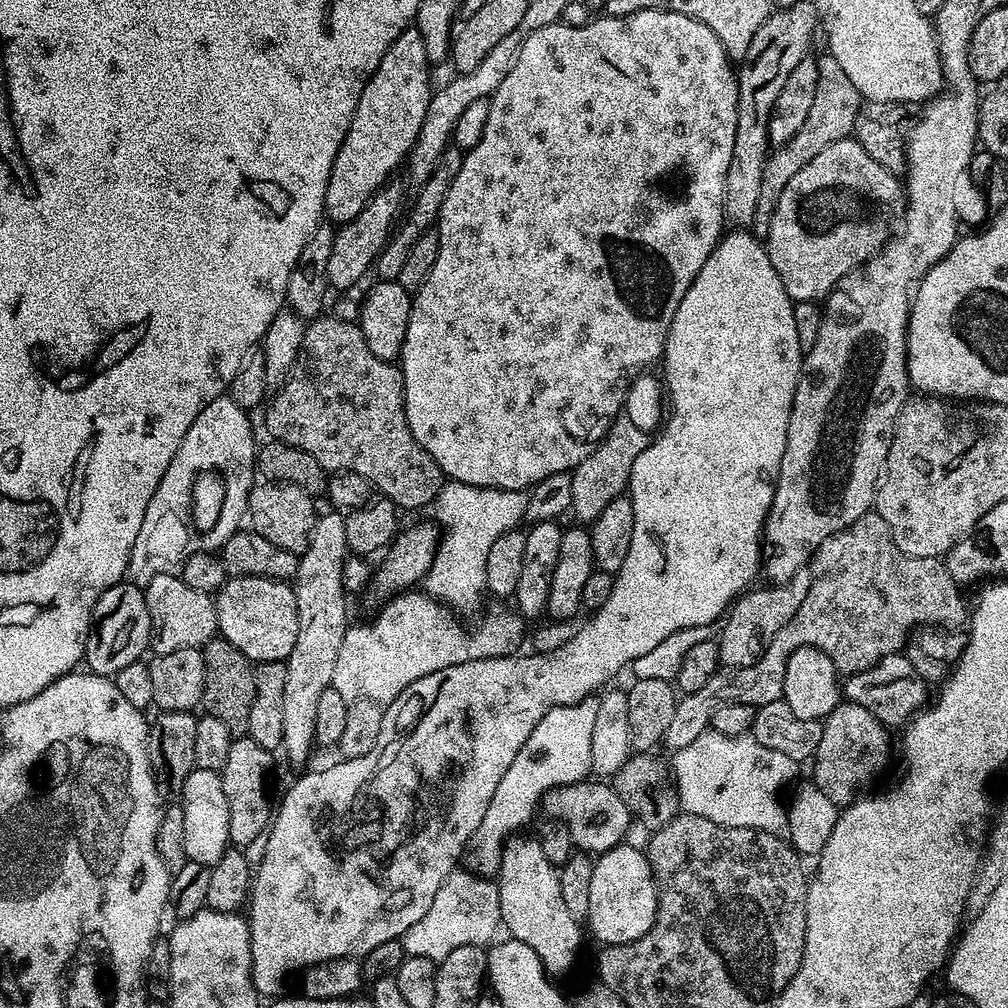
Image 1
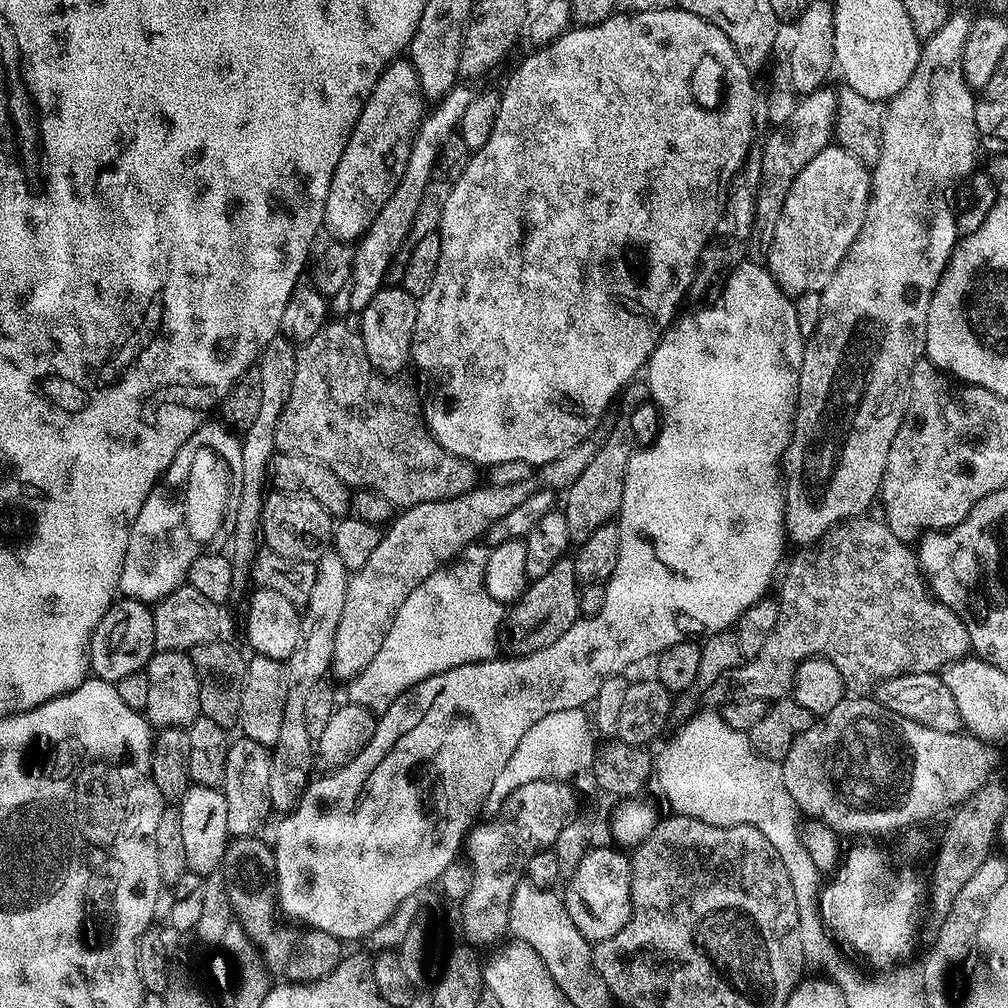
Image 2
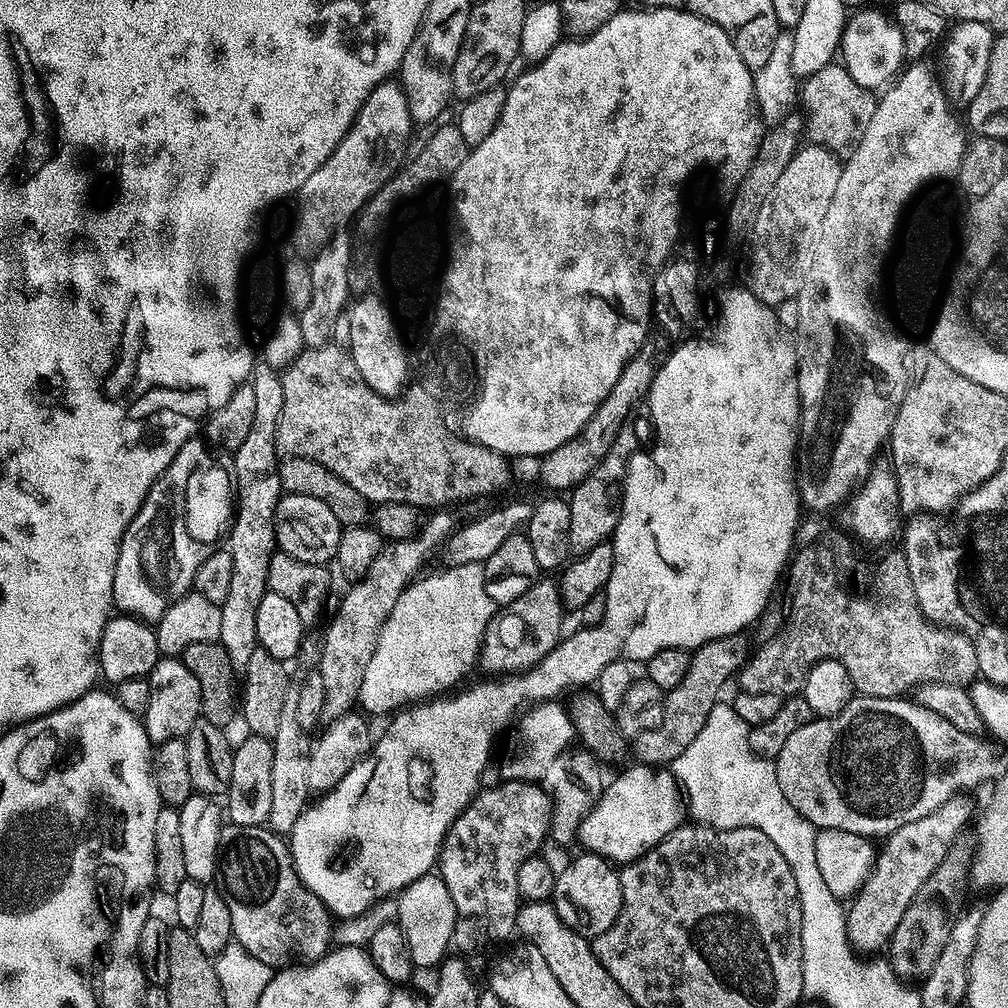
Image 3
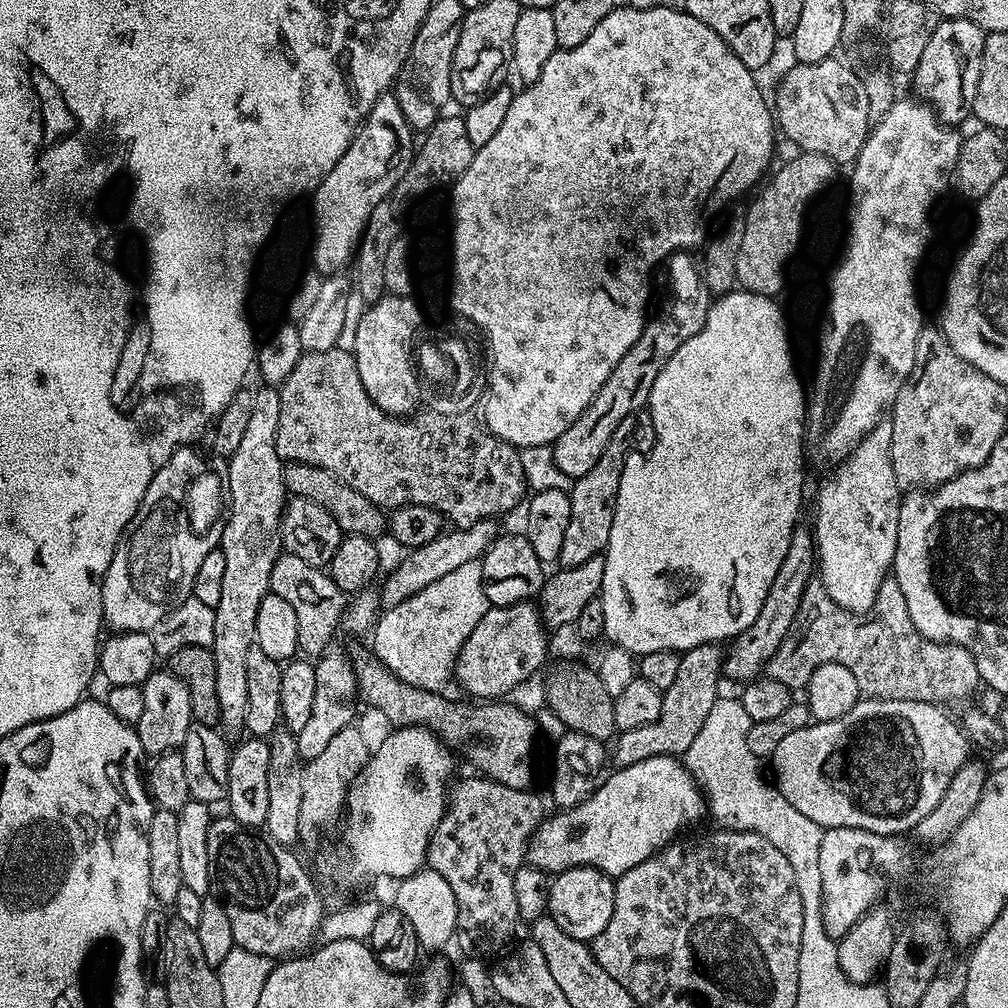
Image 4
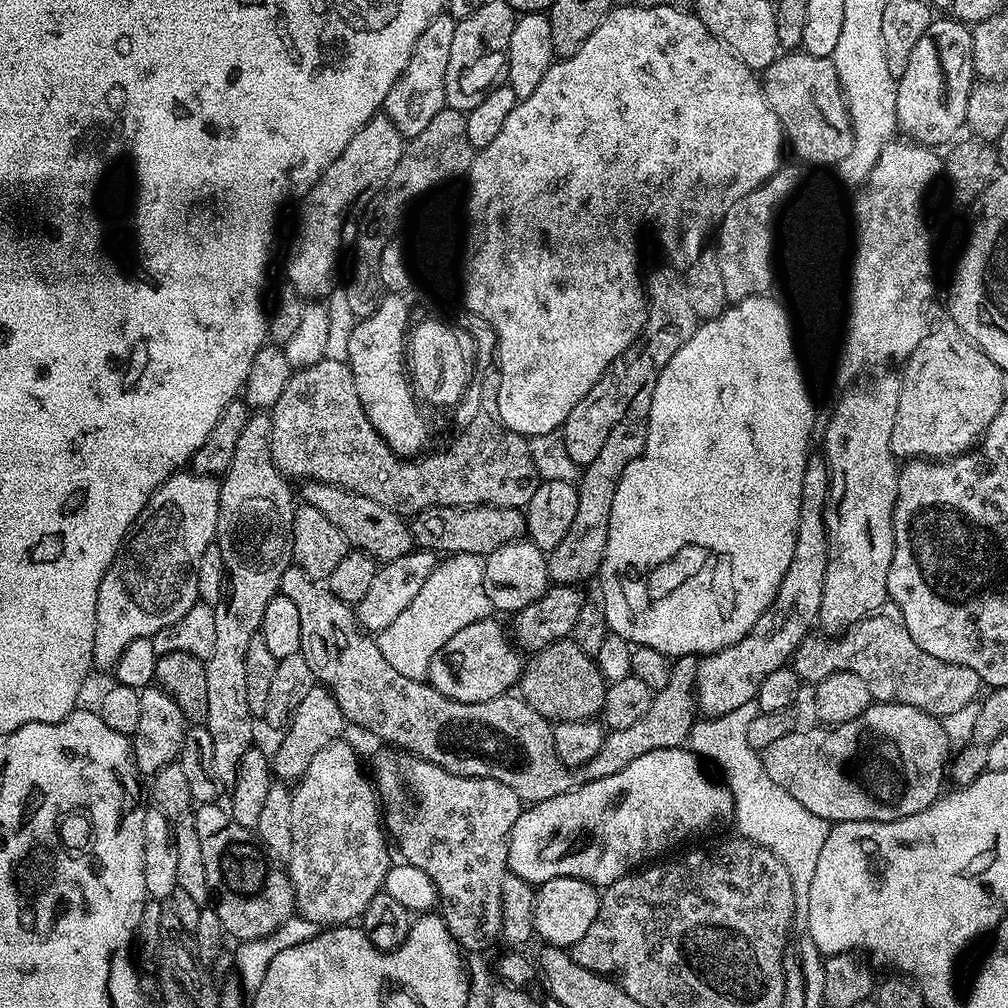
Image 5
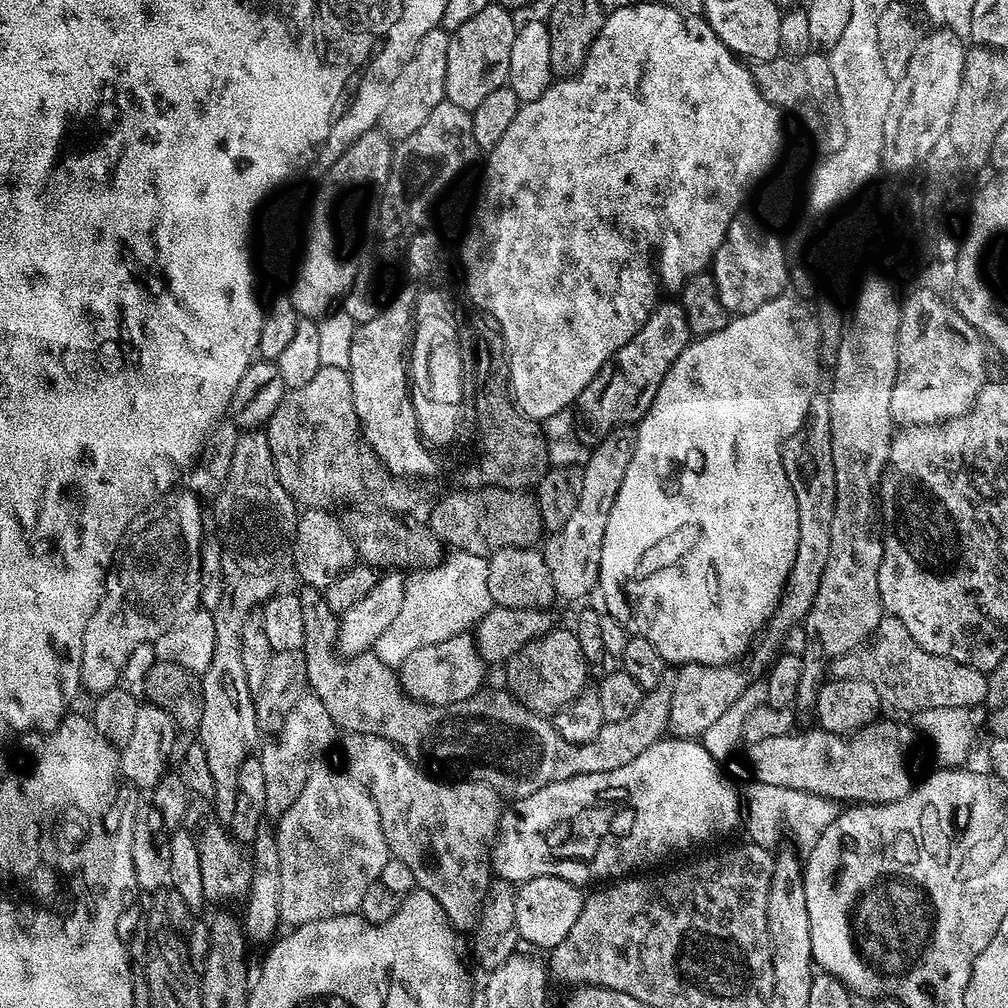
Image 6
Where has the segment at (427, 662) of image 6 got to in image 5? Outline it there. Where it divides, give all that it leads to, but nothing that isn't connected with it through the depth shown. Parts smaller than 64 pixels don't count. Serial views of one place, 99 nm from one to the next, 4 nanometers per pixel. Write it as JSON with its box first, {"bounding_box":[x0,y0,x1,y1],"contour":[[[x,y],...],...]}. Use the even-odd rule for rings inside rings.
{"bounding_box":[426,618,526,704],"contour":[[[495,618],[479,620],[454,634],[450,643],[430,662],[426,680],[447,700],[467,704],[490,702],[490,698],[511,693],[519,685],[526,667],[526,660],[519,654],[505,625],[503,628]]]}

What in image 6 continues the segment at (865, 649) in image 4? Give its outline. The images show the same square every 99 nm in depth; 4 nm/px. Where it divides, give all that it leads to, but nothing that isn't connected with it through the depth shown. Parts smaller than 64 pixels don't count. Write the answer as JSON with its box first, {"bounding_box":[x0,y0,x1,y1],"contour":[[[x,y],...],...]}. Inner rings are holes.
{"bounding_box":[872,615,988,714],"contour":[[[885,615],[879,628],[874,633],[876,645],[872,648],[872,660],[876,663],[874,683],[880,695],[881,705],[885,709],[893,708],[896,712],[915,714],[927,708],[963,708],[972,710],[975,704],[984,704],[988,699],[988,676],[976,668],[966,666],[962,662],[954,662],[945,656],[930,654],[930,650],[922,650],[914,638],[910,638],[910,630],[898,622],[898,618]]]}

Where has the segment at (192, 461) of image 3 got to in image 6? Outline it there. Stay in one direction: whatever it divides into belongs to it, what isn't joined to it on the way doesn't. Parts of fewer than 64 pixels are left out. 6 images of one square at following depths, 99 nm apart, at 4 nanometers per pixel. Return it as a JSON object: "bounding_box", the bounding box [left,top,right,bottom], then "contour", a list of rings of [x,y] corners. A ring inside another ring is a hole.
{"bounding_box":[80,490,206,698],"contour":[[[173,490],[157,500],[152,507],[146,509],[142,514],[138,514],[138,518],[134,518],[134,522],[130,522],[130,526],[124,531],[124,536],[120,540],[120,547],[116,549],[116,559],[112,561],[112,566],[108,570],[108,582],[104,589],[104,598],[100,605],[97,606],[96,612],[90,618],[90,622],[86,626],[86,634],[82,642],[82,670],[80,671],[80,682],[83,691],[89,692],[92,698],[102,695],[106,690],[117,687],[121,683],[126,660],[130,658],[130,654],[134,654],[134,649],[139,644],[150,644],[155,642],[163,632],[173,624],[182,614],[190,614],[199,605],[200,602],[200,543],[204,541],[206,529],[204,529],[204,520],[200,517],[201,501],[198,497],[187,490]]]}

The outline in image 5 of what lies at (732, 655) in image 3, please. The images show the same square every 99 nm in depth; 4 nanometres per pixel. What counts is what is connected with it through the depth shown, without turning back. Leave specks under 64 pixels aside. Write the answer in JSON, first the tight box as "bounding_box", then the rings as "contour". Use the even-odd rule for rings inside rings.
{"bounding_box":[590,655,700,780],"contour":[[[695,655],[675,657],[670,682],[652,697],[650,710],[634,722],[634,726],[626,726],[626,730],[609,731],[600,747],[600,753],[593,758],[590,765],[591,779],[597,780],[610,774],[618,774],[618,770],[626,770],[634,758],[642,758],[642,754],[650,754],[650,750],[663,748],[683,748],[689,743],[692,727],[698,719],[696,707],[696,675],[700,660]]]}

